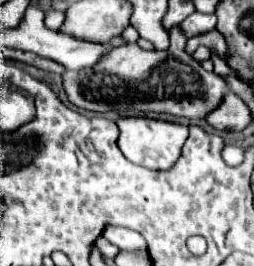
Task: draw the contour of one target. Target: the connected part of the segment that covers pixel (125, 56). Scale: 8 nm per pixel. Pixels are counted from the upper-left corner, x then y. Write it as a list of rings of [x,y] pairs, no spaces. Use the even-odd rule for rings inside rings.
[[[174,26],[168,50],[146,52],[146,50],[138,48],[138,44],[126,44],[120,48],[114,48],[110,54],[106,54],[106,60],[100,60],[98,66],[94,66],[94,68],[86,68],[82,72],[66,70],[62,74],[64,92],[66,92],[68,100],[72,104],[76,104],[78,108],[82,108],[84,104],[94,104],[94,106],[106,104],[114,112],[134,110],[134,112],[170,114],[176,118],[190,118],[190,120],[192,118],[204,118],[210,110],[214,110],[220,104],[226,82],[220,76],[216,76],[214,72],[206,72],[192,56],[188,56],[184,52],[184,44],[186,44],[186,36],[180,32],[178,26]]]

